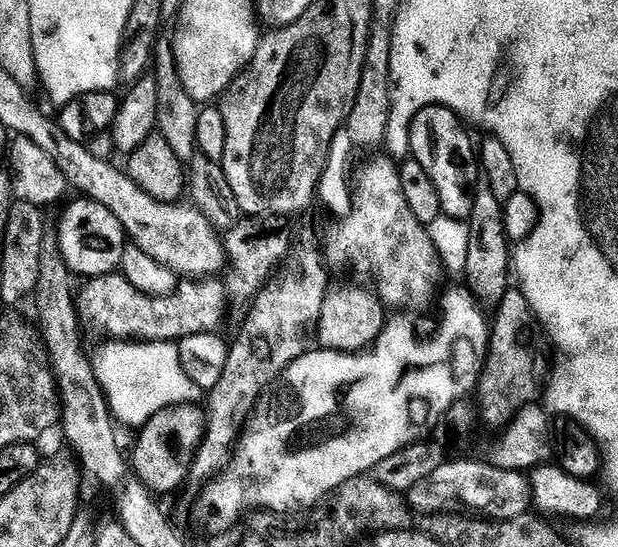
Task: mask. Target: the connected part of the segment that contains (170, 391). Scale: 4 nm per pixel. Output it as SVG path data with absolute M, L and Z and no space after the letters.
M110 341L104 346L100 361L96 363L96 376L105 390L113 418L121 426L140 429L158 411L170 405L201 400L199 389L184 373L177 344L167 341Z

